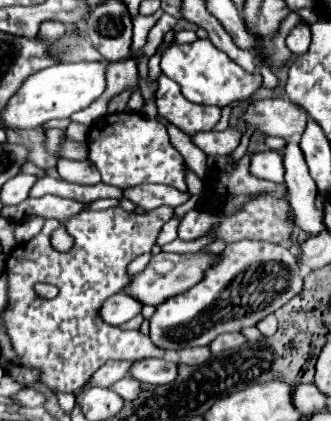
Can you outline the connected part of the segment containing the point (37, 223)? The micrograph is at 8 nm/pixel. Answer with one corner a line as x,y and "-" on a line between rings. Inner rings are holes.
30,216
26,218
24,222
16,224
16,240
22,244
22,242
28,242
32,240
32,236
36,236
44,226
44,220
42,218
36,218
36,216

